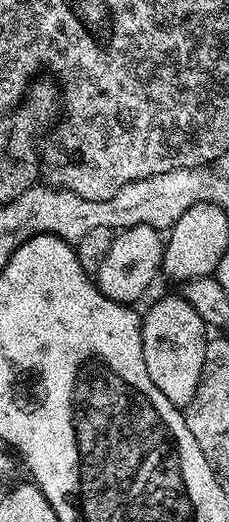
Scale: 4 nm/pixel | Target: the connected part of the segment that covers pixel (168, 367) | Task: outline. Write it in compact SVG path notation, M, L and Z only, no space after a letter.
M175 294L157 299L148 308L147 314L145 310L142 315L143 351L145 368L149 368L149 380L153 380L153 384L157 384L157 388L161 388L161 392L165 392L167 399L175 406L186 408L193 400L201 380L209 330L197 308L193 308L186 298Z

